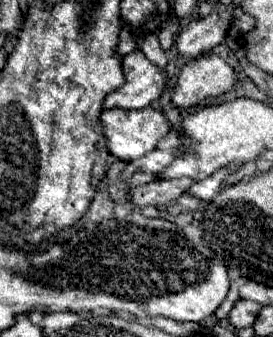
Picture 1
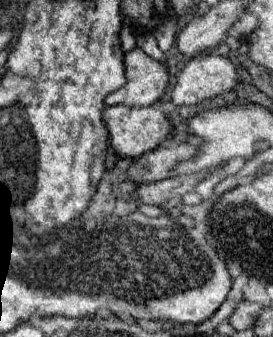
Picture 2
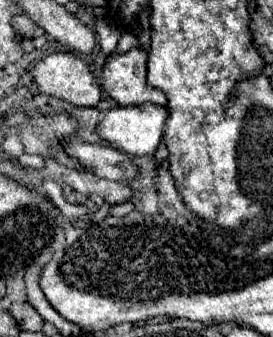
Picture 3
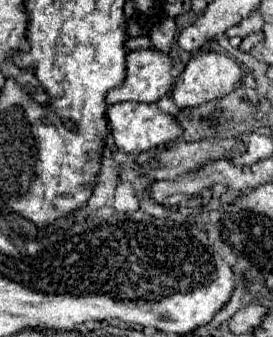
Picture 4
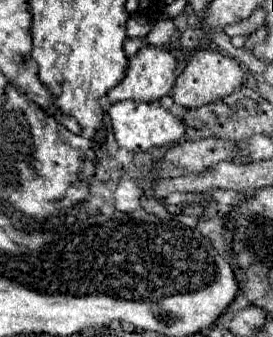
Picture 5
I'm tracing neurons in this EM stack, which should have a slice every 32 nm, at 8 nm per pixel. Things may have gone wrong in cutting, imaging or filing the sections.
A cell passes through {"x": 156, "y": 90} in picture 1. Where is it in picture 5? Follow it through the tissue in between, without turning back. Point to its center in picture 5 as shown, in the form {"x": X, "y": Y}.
{"x": 150, "y": 74}

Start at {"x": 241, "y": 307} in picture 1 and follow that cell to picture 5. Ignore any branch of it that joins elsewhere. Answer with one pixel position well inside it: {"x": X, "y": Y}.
{"x": 246, "y": 324}

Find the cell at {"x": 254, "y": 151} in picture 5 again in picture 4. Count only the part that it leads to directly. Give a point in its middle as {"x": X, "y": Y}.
{"x": 260, "y": 147}

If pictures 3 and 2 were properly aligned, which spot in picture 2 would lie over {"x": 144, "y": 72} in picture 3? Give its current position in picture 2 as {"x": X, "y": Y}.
{"x": 128, "y": 72}

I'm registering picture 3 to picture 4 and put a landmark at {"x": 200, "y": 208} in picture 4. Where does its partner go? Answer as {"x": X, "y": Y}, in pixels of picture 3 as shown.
{"x": 72, "y": 208}

